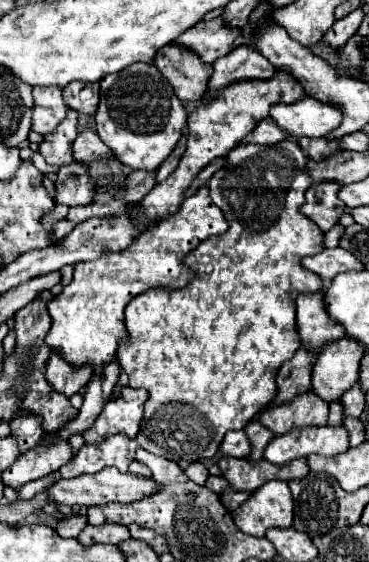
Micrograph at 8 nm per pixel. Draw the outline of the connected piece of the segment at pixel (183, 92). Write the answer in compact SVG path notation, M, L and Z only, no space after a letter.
M166 45L158 51L154 65L170 81L180 101L200 101L208 91L206 83L210 81L212 67L202 63L192 51Z

